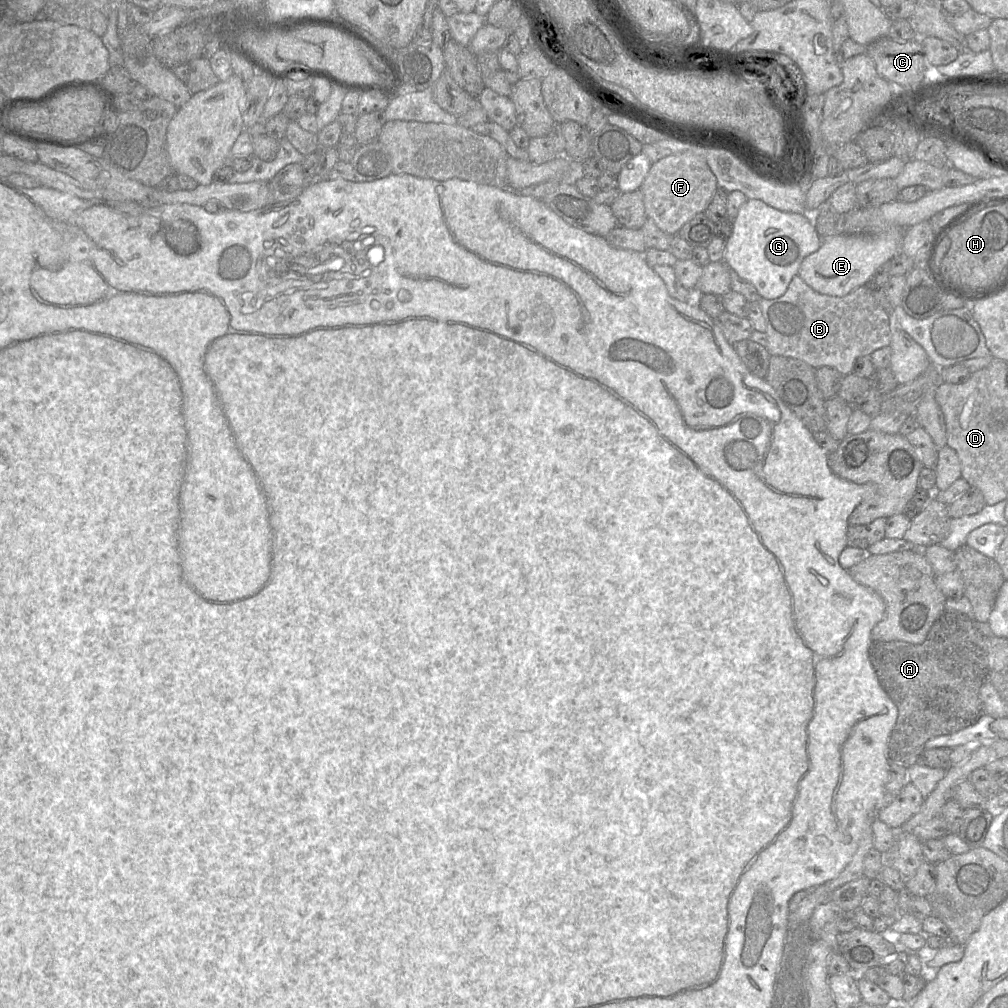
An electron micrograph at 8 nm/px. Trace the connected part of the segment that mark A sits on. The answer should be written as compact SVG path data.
M944 610L921 644L872 639L871 631L868 659L880 687L898 711L888 739L890 763L906 767L917 763L928 741L972 726L984 714L980 688L988 681L987 637L979 631L975 620L964 613Z

